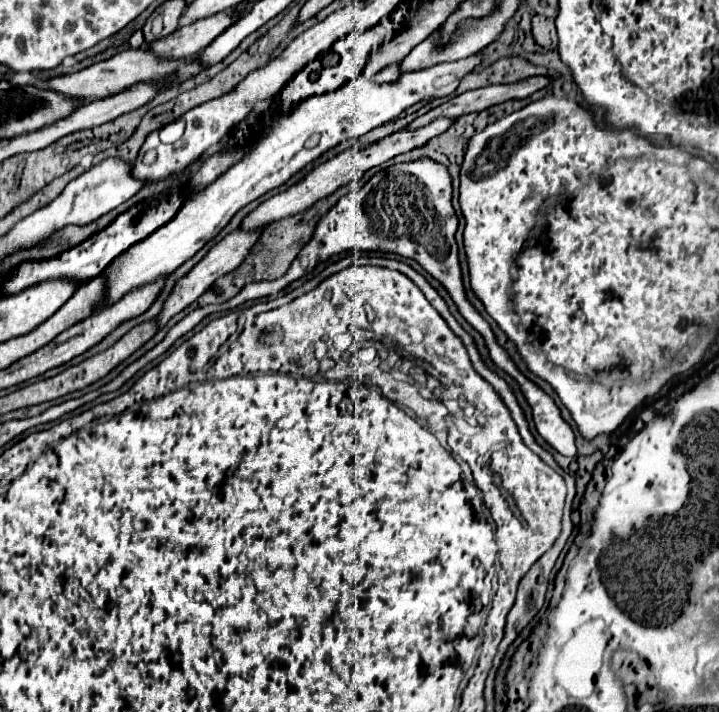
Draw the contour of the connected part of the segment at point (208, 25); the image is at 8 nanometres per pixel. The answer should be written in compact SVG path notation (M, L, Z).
M219 12L215 16L207 16L205 20L195 20L187 26L181 26L171 36L149 44L147 50L169 58L193 56L205 50L221 32L225 32L225 28L235 24L243 14L245 12L237 12L237 16L233 16L231 12Z

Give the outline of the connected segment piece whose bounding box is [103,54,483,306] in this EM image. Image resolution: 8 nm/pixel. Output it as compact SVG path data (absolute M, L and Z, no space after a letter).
M473 54L463 60L441 62L427 70L403 74L397 82L381 86L365 78L355 78L333 92L303 100L291 114L281 118L275 128L265 132L265 136L247 152L247 156L229 166L213 184L209 184L209 188L205 188L205 192L197 192L193 200L187 200L171 222L157 228L139 244L131 246L105 268L103 274L109 278L109 292L105 294L103 306L117 302L121 296L131 292L133 288L143 286L145 282L157 280L161 274L177 270L183 262L193 258L209 240L213 240L243 206L267 194L269 190L283 186L291 176L295 176L299 170L303 170L307 164L317 160L339 142L367 134L369 130L393 120L405 108L425 98L441 98L453 94L461 78L473 72L481 62L481 54Z

